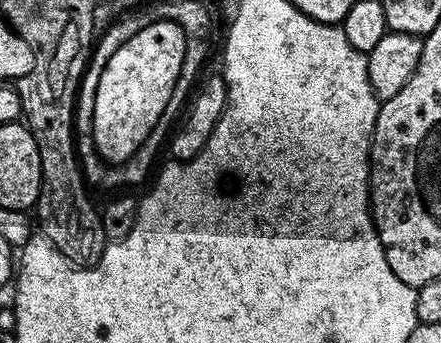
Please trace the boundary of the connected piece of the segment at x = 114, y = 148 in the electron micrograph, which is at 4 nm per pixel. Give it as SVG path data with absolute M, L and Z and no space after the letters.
M157 21L133 34L124 44L117 46L117 54L109 58L107 71L97 82L97 94L93 102L93 138L95 149L108 165L126 164L138 152L140 146L152 139L155 127L175 92L175 83L180 83L182 63L185 62L186 38L179 24L173 21Z

